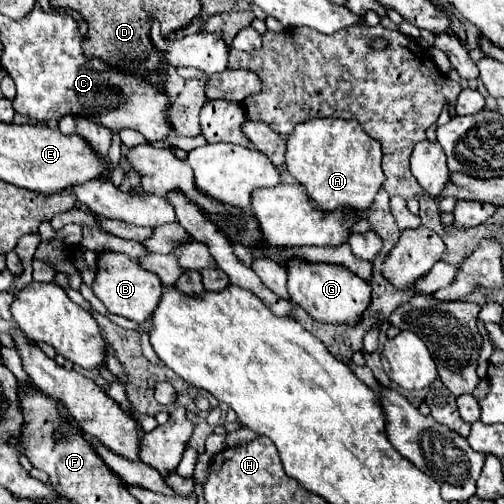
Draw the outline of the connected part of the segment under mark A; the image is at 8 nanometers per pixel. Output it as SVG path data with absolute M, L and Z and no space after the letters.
M313 118L285 138L287 140L287 170L307 190L307 196L325 212L343 206L363 216L371 204L385 174L381 170L381 146L357 122L343 118Z

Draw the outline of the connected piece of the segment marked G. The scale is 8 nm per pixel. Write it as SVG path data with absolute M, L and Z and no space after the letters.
M299 258L287 262L287 288L291 302L299 304L311 318L327 324L355 322L359 314L369 306L369 298L371 298L369 282L357 278L351 270L339 264L305 262Z

